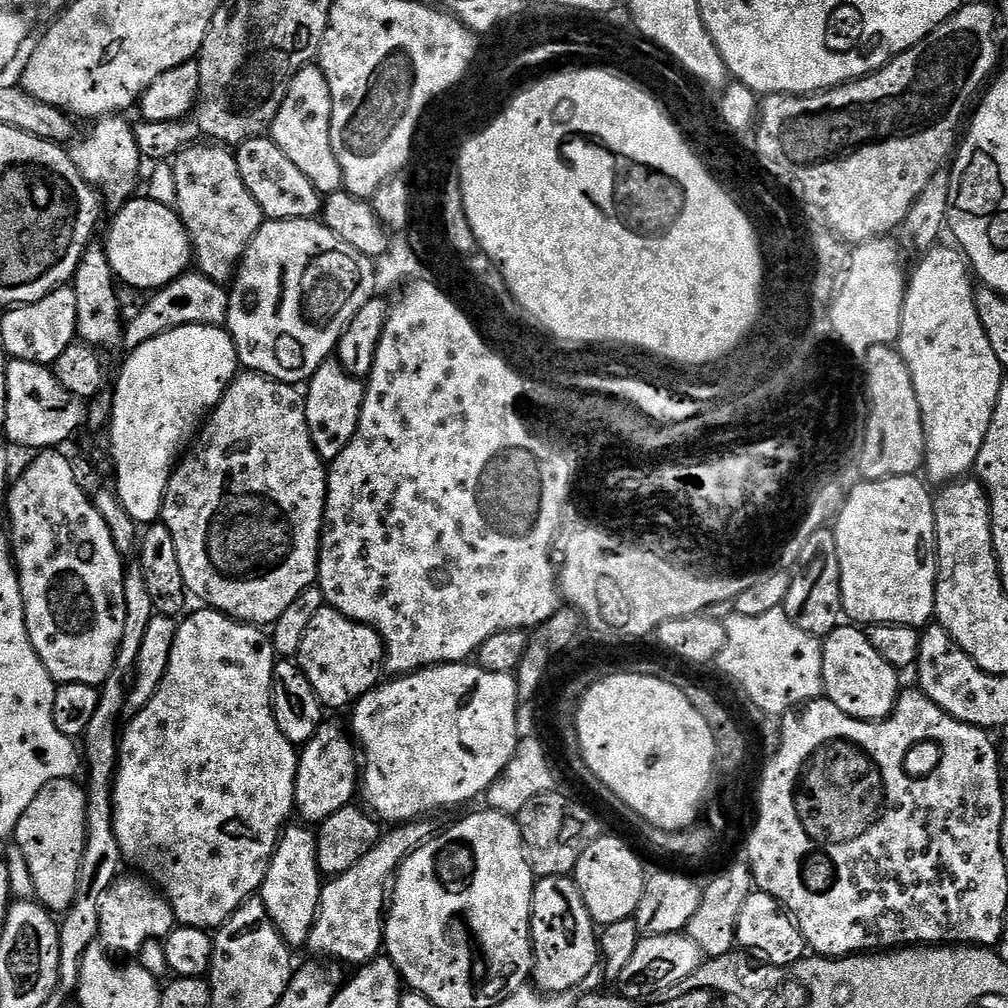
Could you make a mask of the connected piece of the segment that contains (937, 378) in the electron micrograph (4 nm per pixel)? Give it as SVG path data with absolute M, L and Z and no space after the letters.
M940 247L923 253L924 261L907 281L898 351L912 375L914 394L918 394L918 406L924 423L924 468L928 472L927 479L955 482L967 477L976 467L976 459L996 409L1000 386L1006 380L1006 372L1001 368L994 354L994 346L990 346L990 338L986 338L986 330L978 318L974 280L965 257L955 247Z

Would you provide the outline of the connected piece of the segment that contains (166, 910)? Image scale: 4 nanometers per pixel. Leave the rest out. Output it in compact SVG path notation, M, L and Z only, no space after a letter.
M124 874L116 879L108 887L106 894L102 894L102 902L98 906L99 943L103 944L116 958L139 957L142 946L146 946L146 942L163 941L164 937L169 936L178 924L171 906L163 895L147 879L136 874L131 875Z

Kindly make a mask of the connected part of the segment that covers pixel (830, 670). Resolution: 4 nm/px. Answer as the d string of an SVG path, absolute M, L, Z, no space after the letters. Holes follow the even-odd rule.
M856 626L835 628L822 640L823 695L856 720L885 720L896 706L902 684L896 681L897 669L891 668L870 646L867 631ZM860 631L860 632L859 632Z

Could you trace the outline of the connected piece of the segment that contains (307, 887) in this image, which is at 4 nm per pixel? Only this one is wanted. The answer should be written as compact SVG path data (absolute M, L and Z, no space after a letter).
M308 826L292 827L285 827L280 833L276 853L268 863L266 878L260 885L258 896L263 900L272 925L279 930L281 938L289 946L304 946L312 933L316 911L320 909L322 873L316 861L316 832Z

